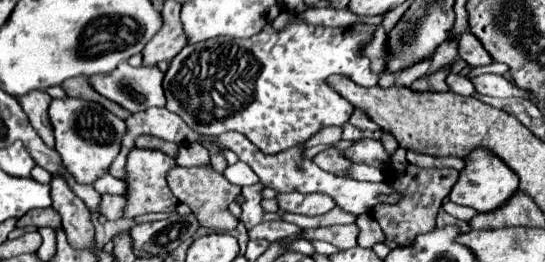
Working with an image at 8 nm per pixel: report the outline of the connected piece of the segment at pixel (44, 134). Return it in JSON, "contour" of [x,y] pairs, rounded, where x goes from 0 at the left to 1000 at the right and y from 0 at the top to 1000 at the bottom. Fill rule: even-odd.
{"contour":[[[59,347],[44,370],[33,378],[44,431],[51,439],[59,485],[66,492],[66,508],[77,523],[77,538],[99,569],[99,515],[95,515],[95,469],[88,454],[88,408],[95,370],[81,347]]]}

